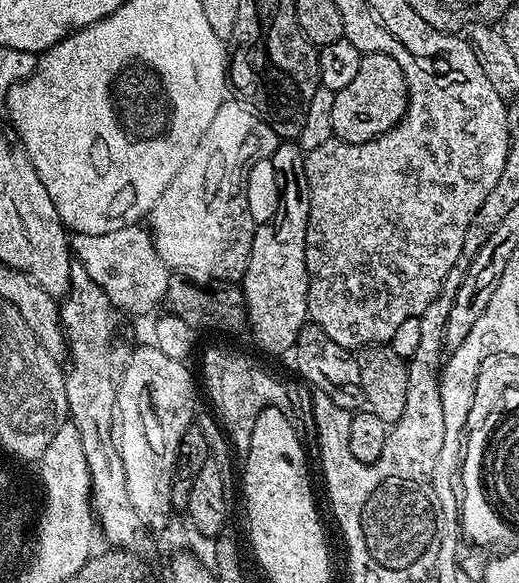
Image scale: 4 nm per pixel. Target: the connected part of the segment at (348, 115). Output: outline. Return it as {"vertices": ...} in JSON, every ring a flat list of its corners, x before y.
{"vertices":[[377,52,363,53,356,76,335,93,331,124,334,138,340,142,360,144,391,130,406,115,408,90,406,77,392,56]]}

